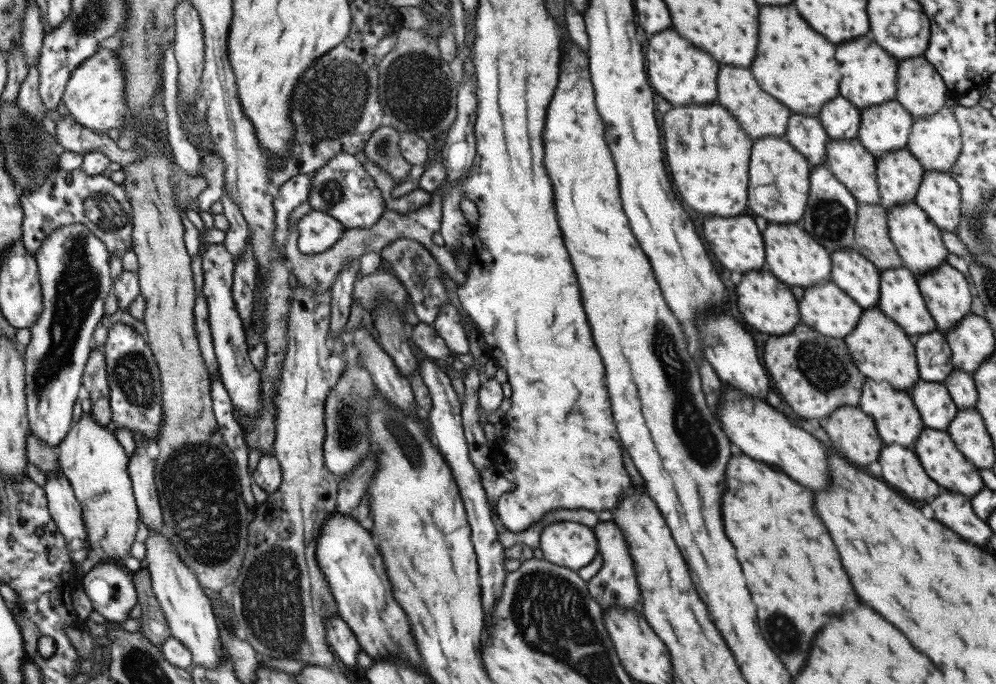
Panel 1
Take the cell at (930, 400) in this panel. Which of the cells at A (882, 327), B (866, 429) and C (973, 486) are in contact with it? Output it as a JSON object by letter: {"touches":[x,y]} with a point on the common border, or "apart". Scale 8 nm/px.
{"A":{"touches":[912,384]},"B":"apart","C":{"touches":[934,429]}}

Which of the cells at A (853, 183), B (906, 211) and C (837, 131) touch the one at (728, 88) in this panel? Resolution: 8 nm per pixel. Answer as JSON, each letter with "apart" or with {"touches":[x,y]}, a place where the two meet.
{"A":"apart","B":"apart","C":"apart"}

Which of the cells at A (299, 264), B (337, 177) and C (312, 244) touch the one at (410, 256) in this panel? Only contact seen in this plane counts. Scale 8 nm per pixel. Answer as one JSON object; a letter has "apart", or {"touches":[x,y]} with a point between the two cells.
{"A":{"touches":[414,241]},"B":"apart","C":"apart"}

